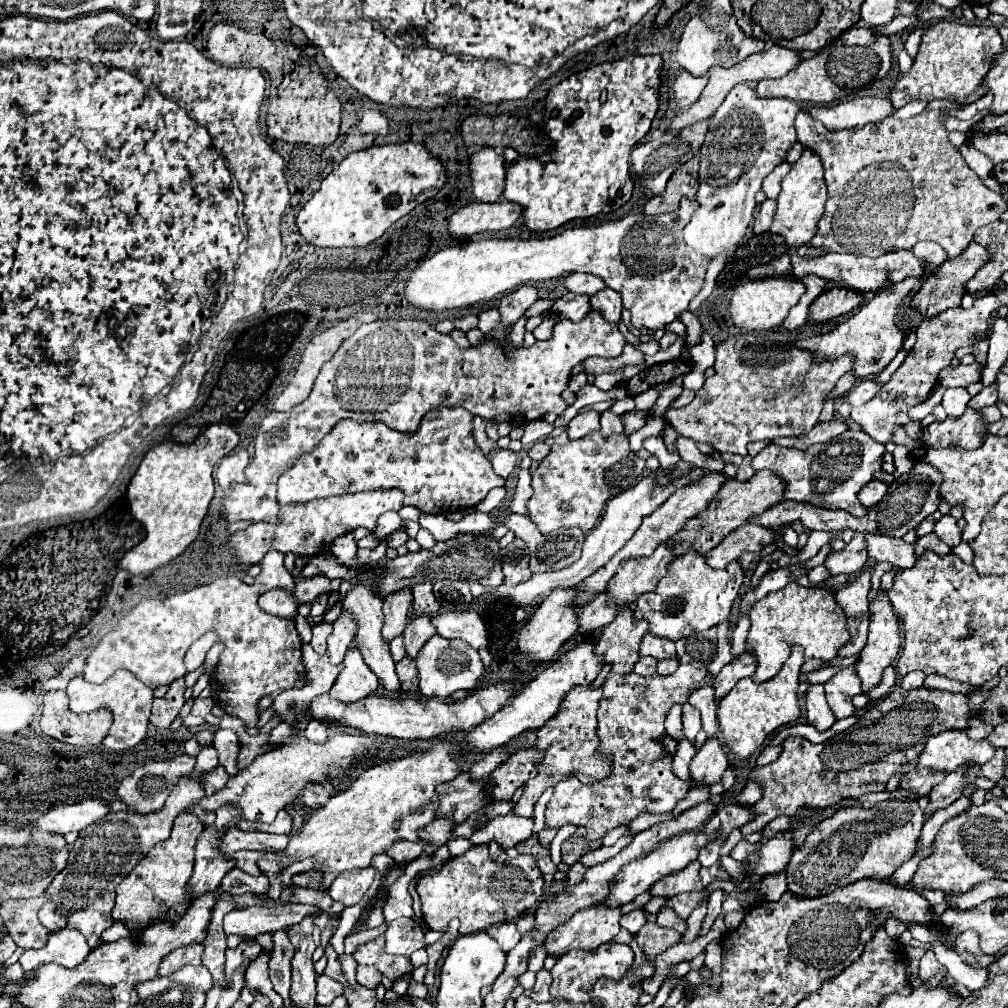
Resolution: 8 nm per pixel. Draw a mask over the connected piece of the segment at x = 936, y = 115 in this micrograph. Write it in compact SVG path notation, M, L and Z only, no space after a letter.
M988 92L976 102L966 105L961 110L949 110L941 112L939 110L923 110L919 116L913 116L909 120L897 120L897 118L887 118L883 120L883 124L867 124L867 128L861 128L861 130L827 130L819 120L813 120L809 116L807 110L799 110L799 116L795 118L795 128L797 128L797 142L803 144L803 146L809 146L813 148L819 156L821 156L821 162L823 162L823 168L825 168L825 182L827 182L827 192L829 192L829 198L827 198L827 204L825 204L825 214L821 216L819 220L819 232L817 236L809 242L811 246L821 246L825 248L827 252L849 252L849 254L855 254L855 256L869 256L869 258L875 258L875 256L881 256L881 254L887 254L891 250L911 250L919 240L931 240L931 242L937 242L945 248L945 252L949 256L959 256L963 254L963 250L969 246L973 234L981 228L981 226L987 226L995 220L999 220L999 216L1007 210L1007 202L1001 198L1001 194L989 190L983 180L967 166L965 158L961 156L959 148L951 146L949 138L947 138L947 130L945 130L945 122L948 117L956 117L957 119L971 119L978 112L990 108L993 101L993 95Z

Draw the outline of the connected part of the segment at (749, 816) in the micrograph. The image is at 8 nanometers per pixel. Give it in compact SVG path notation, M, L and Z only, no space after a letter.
M727 804L719 808L719 818L721 818L721 828L719 834L723 840L727 840L727 836L731 834L733 828L743 828L747 822L751 822L755 818L755 812L747 806L739 806L739 804Z

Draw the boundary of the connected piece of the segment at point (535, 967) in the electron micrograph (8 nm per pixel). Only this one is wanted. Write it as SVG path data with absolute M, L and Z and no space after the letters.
M544 943L537 947L540 948L535 948L535 950L531 952L529 959L528 970L531 971L539 971L544 966L544 960L547 956L544 948Z

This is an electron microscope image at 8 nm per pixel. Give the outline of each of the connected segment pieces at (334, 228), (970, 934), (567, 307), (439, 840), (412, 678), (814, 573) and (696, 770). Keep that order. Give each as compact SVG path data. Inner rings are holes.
M403 142L371 146L349 154L323 182L321 190L297 216L301 236L315 246L359 248L375 242L383 232L407 216L415 206L443 188L443 164L423 144Z
M965 930L963 934L957 936L955 952L963 958L965 964L969 964L973 968L987 968L989 964L993 964L997 960L995 956L987 956L981 952L979 934L975 930Z
M567 292L567 294L559 296L545 314L551 316L555 322L561 322L561 320L579 322L579 320L583 320L587 316L589 310L591 310L589 296L579 296L579 294Z
M433 820L427 828L423 828L423 840L431 840L431 844L435 844L435 848L441 848L449 834L451 834L451 824L447 824L447 820Z
M403 658L397 664L397 676L399 676L403 692L415 692L417 690L417 666L413 660Z
M817 566L817 568L813 568L809 574L807 574L807 578L809 578L809 582L811 584L815 584L815 586L819 586L823 580L827 580L831 574L827 572L827 566Z
M715 738L707 740L691 760L691 766L689 766L691 782L693 782L691 788L711 786L715 782L721 782L721 776L725 770L727 770L727 754L723 746ZM699 782L705 782L705 784L699 784Z

